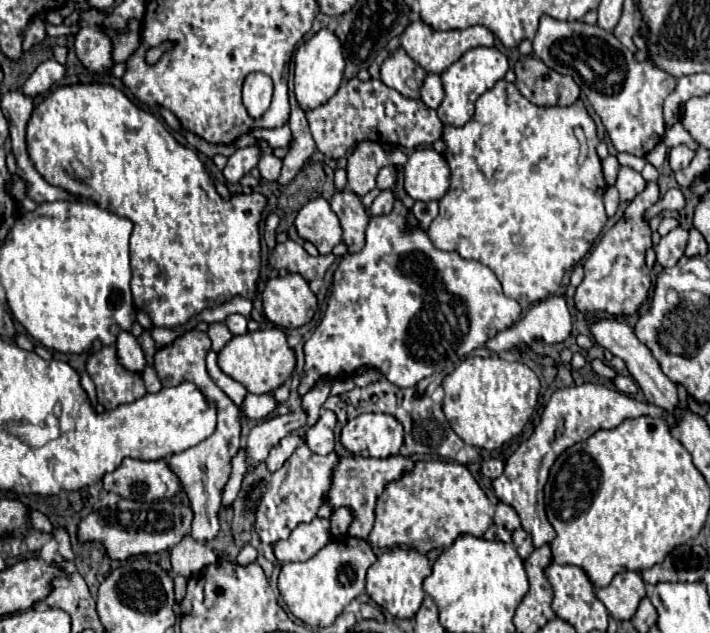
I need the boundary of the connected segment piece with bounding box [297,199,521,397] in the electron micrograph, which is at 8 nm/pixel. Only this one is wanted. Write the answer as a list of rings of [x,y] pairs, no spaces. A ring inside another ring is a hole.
[[[395,199],[395,207],[389,215],[381,215],[381,217],[371,217],[369,221],[369,227],[367,227],[367,243],[365,247],[359,251],[359,253],[347,253],[343,255],[337,271],[335,271],[335,277],[333,277],[333,291],[331,291],[331,299],[329,299],[329,305],[327,305],[327,311],[325,311],[325,317],[323,321],[319,323],[319,327],[313,331],[313,335],[309,337],[309,341],[305,343],[305,369],[303,369],[303,375],[301,375],[301,381],[299,381],[299,387],[297,387],[297,393],[299,397],[303,397],[305,393],[309,393],[313,389],[313,385],[321,379],[339,379],[339,377],[355,377],[357,371],[361,367],[371,367],[371,369],[377,369],[379,373],[385,375],[387,381],[391,381],[393,385],[397,387],[415,387],[423,377],[429,377],[433,373],[443,373],[443,371],[451,371],[451,367],[455,369],[461,359],[475,351],[475,349],[481,349],[485,347],[485,343],[495,337],[499,331],[511,327],[515,321],[519,321],[521,317],[521,307],[515,299],[509,299],[505,297],[503,289],[501,289],[501,283],[499,279],[495,277],[495,273],[479,263],[479,261],[465,261],[459,257],[459,253],[451,251],[439,251],[431,239],[427,237],[427,233],[423,229],[419,229],[417,225],[411,227],[409,221],[407,221],[407,215],[409,215],[409,209],[405,209],[405,205],[401,203],[401,199]]]

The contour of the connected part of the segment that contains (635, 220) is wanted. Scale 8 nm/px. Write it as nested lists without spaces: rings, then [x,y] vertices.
[[[651,181],[625,209],[623,219],[617,221],[617,225],[609,229],[591,249],[589,257],[583,261],[585,279],[575,293],[575,305],[581,311],[607,311],[609,315],[619,317],[635,313],[645,301],[651,287],[651,275],[645,267],[645,251],[651,247],[651,229],[649,223],[643,219],[643,211],[657,201],[659,183]]]

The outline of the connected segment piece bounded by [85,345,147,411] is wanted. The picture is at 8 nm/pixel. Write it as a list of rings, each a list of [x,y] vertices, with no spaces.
[[[117,345],[103,347],[87,359],[87,373],[97,387],[99,403],[111,411],[147,395],[141,373],[125,369],[117,359]]]

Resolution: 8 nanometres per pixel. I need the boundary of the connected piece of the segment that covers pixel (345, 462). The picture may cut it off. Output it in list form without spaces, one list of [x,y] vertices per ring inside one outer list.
[[[395,455],[387,459],[369,459],[369,457],[343,457],[335,469],[335,483],[331,485],[331,495],[327,503],[333,507],[351,507],[355,511],[355,523],[349,527],[351,537],[367,539],[375,523],[375,505],[391,481],[401,479],[405,473],[413,471],[415,463],[409,457]]]

